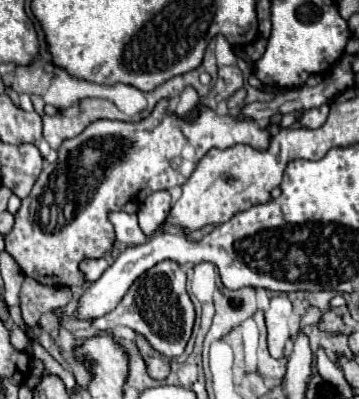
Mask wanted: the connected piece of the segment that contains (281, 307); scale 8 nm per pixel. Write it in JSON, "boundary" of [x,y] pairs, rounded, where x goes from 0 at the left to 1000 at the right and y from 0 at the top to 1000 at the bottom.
{"boundary":[[[769,739],[752,749],[752,774],[741,779],[741,815],[752,890],[786,895],[808,830],[808,754],[797,739]]]}

